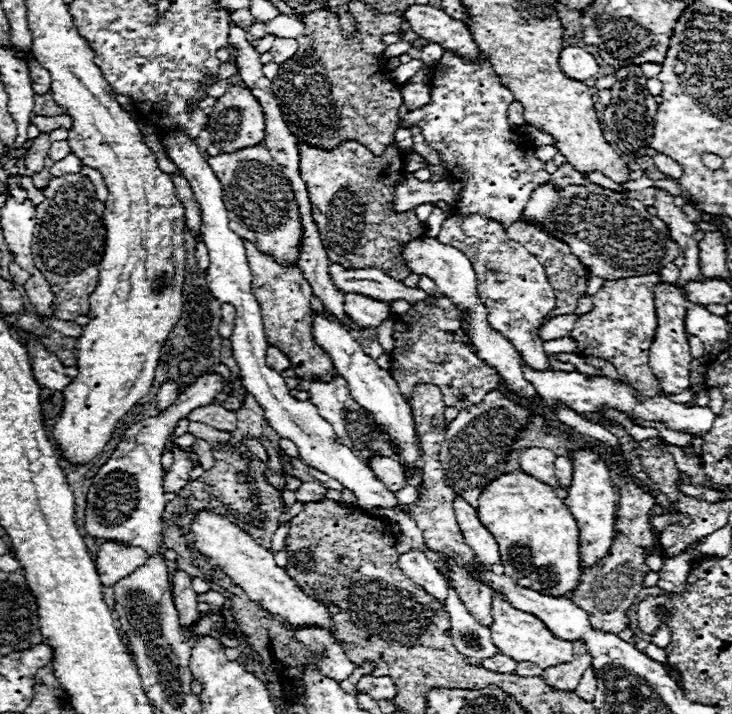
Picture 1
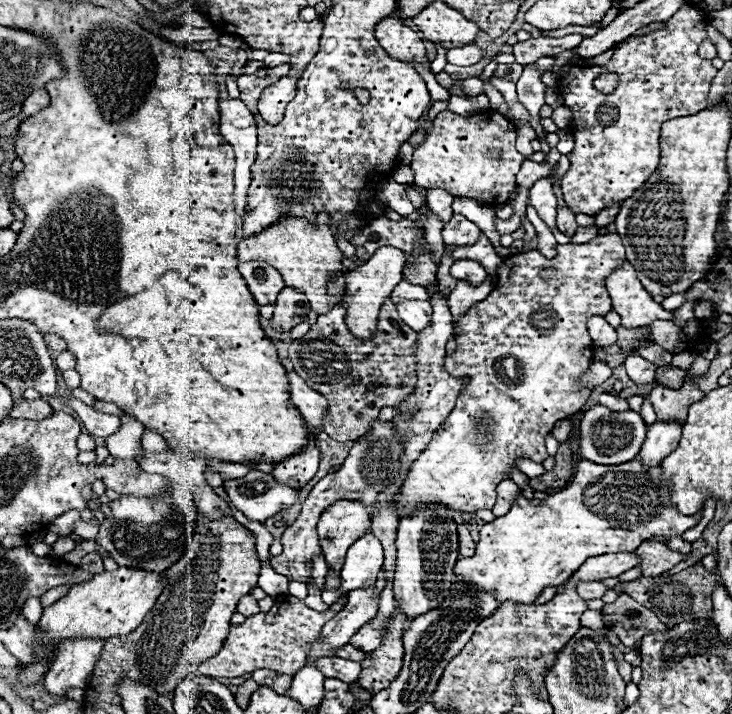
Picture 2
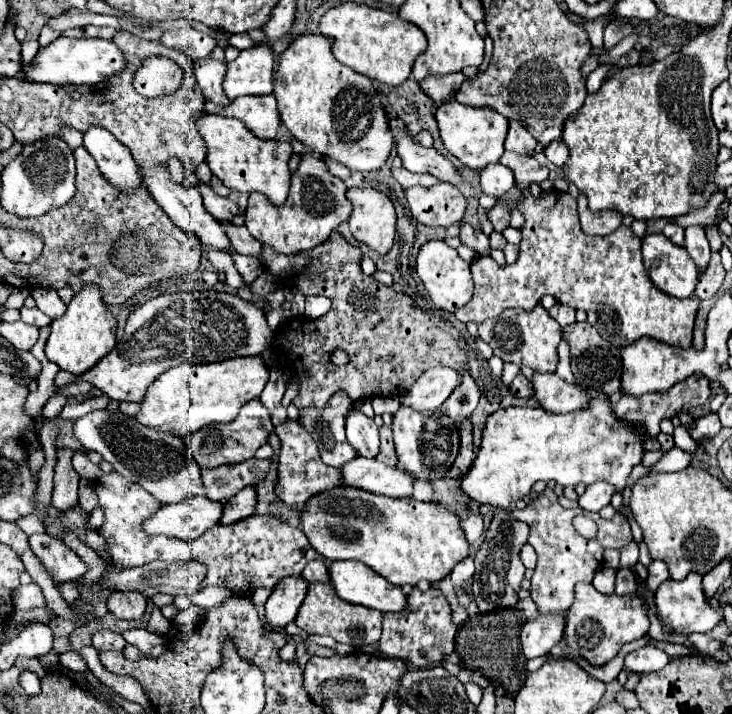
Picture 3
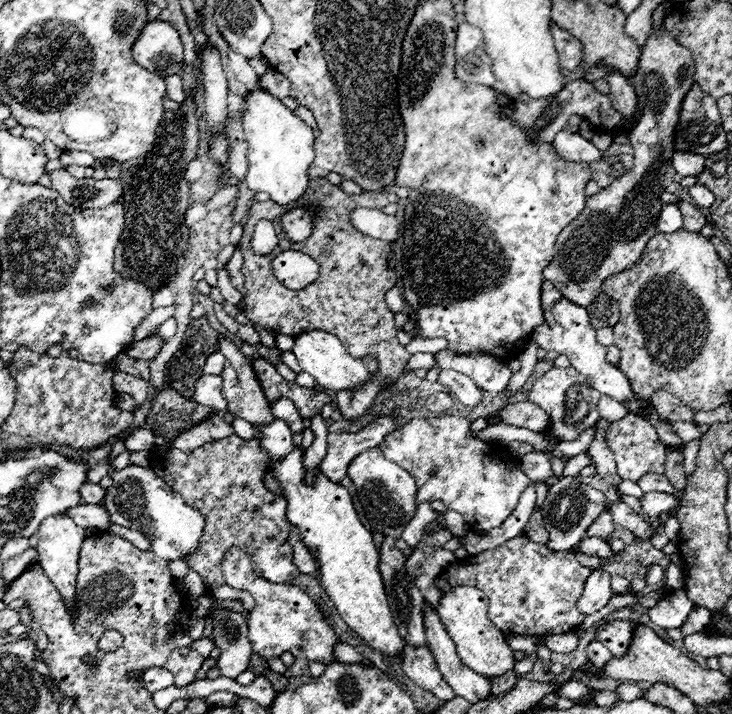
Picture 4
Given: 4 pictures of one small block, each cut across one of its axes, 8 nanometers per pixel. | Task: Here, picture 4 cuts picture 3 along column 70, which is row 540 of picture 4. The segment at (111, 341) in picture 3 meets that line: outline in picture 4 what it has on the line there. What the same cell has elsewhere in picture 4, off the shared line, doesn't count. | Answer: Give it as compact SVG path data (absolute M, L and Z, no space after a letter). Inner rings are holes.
M276 418L270 424L258 424L254 428L262 434L260 448L272 458L272 476L278 480L282 496L288 500L286 518L300 530L304 546L316 550L314 560L318 564L320 584L338 608L338 614L370 648L388 656L400 654L404 640L400 638L388 608L382 574L378 570L380 554L372 540L372 532L364 528L356 514L350 492L342 484L330 482L322 472L318 472L312 486L304 484L304 450L294 446L292 430L284 420Z

